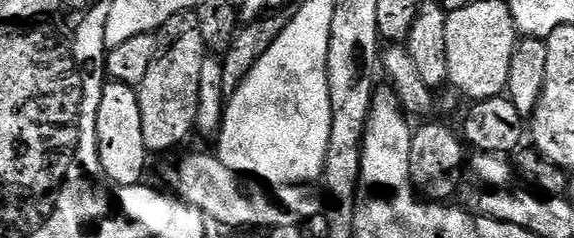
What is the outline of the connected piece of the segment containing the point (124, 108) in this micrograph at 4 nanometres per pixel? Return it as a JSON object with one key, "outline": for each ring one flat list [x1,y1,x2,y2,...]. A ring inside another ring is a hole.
{"outline":[[108,82,97,109,97,153,104,176,116,187,134,187,144,182,149,152,141,137,141,109,136,88]]}

